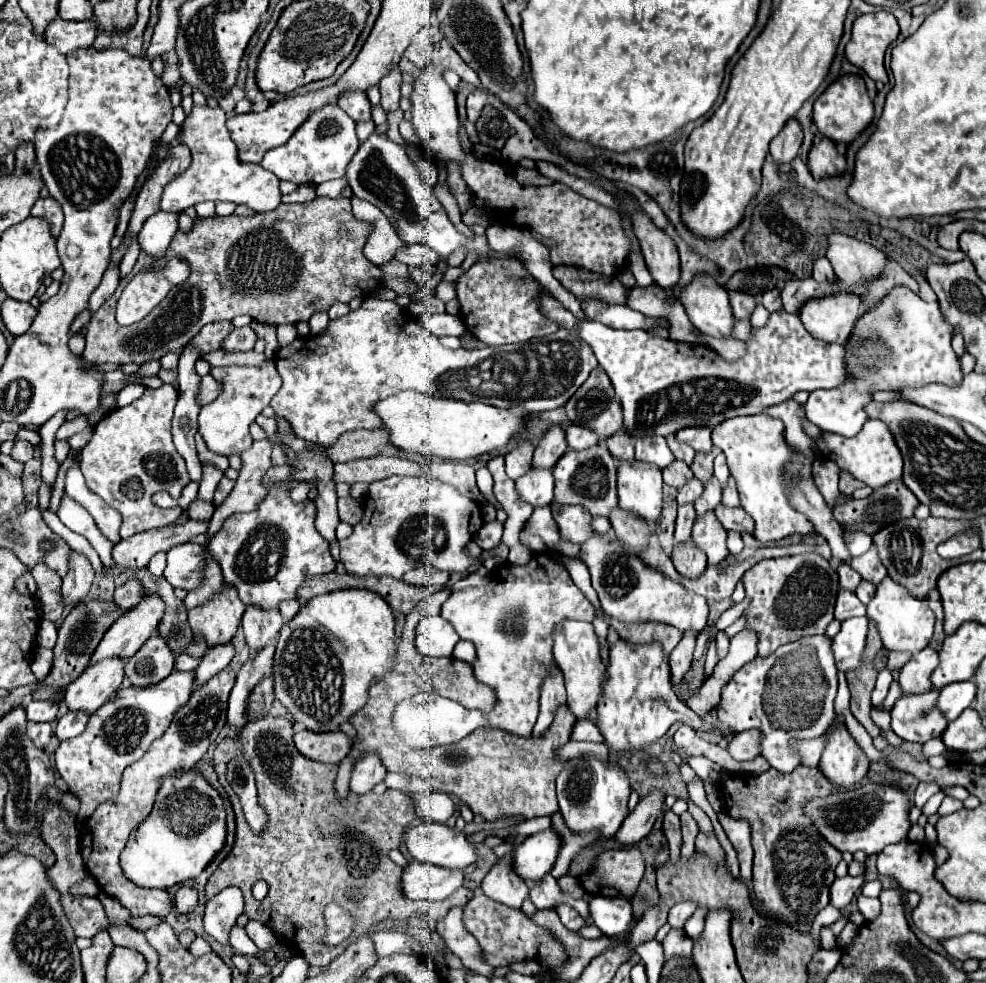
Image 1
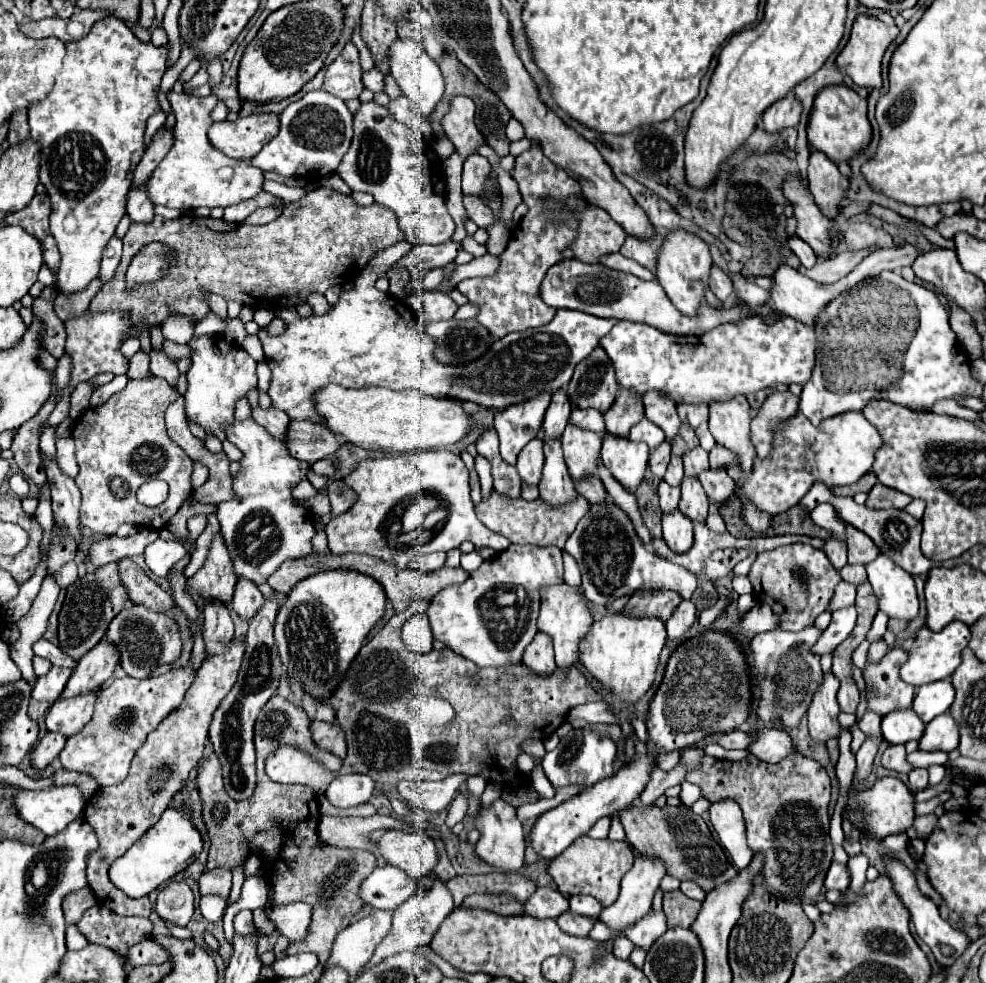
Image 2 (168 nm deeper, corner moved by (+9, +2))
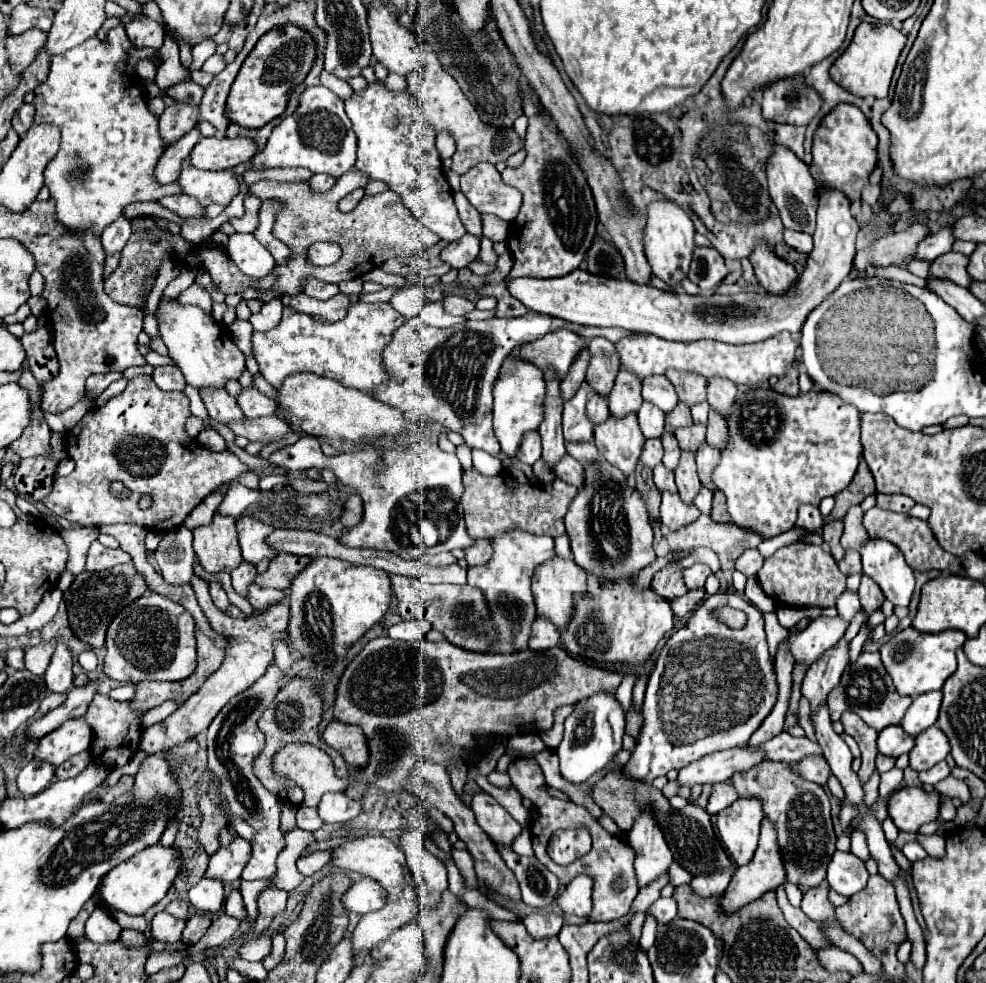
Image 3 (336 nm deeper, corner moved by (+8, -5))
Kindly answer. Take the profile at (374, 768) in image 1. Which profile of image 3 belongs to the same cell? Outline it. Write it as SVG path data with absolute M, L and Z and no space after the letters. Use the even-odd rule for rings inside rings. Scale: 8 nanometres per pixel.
M327 793L317 809L323 823L347 823L361 813L361 801L349 799L345 793Z

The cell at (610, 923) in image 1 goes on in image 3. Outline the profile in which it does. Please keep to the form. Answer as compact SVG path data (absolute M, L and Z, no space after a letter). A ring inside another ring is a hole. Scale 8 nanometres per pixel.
M577 875L565 885L563 893L557 897L557 905L567 915L585 917L591 911L591 891L593 879L589 875Z

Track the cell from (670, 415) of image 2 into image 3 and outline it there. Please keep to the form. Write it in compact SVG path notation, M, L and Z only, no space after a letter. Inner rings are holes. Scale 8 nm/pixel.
M651 375L643 379L643 399L655 403L661 411L671 411L677 405L675 387L665 375Z

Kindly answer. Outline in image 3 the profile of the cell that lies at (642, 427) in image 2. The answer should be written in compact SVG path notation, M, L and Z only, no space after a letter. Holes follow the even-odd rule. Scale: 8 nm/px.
M643 401L641 409L639 409L639 427L641 427L641 433L647 437L647 439L653 439L653 437L659 437L661 431L663 431L663 425L665 425L665 419L663 419L663 413L661 409L657 409L653 403L649 401Z

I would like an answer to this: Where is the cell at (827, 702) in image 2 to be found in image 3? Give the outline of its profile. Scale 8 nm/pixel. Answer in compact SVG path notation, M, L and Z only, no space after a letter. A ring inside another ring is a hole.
M841 639L835 647L825 651L815 663L811 663L801 693L811 701L811 707L819 707L827 701L827 695L833 687L837 687L837 681L841 679L841 673L849 665L849 641Z

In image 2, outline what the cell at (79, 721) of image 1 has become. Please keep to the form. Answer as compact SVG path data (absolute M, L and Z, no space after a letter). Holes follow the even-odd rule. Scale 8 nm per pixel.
M46 732L44 738L36 744L34 752L30 754L34 768L48 766L60 754L64 744L66 744L66 738L60 732Z

